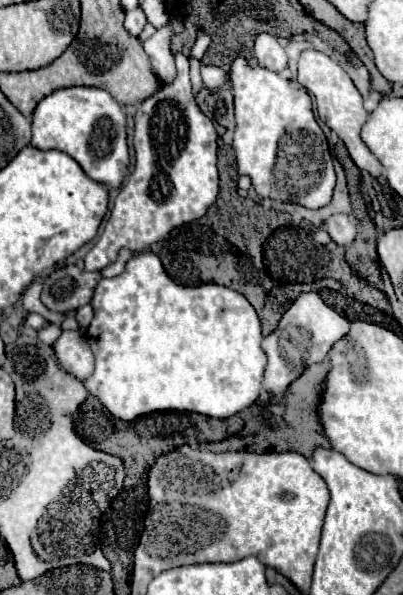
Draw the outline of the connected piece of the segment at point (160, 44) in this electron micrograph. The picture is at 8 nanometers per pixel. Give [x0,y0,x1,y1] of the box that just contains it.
[143,24,177,84]

